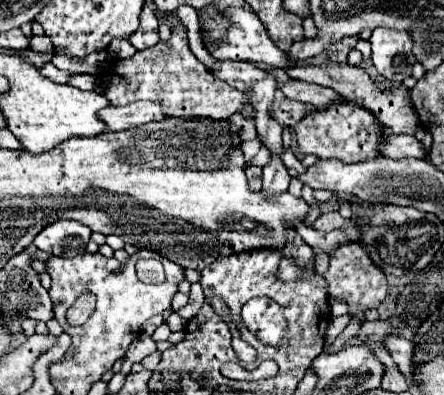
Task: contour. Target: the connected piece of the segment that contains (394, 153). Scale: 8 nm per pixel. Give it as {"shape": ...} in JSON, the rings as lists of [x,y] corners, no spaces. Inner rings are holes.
{"shape":[[[390,135],[390,139],[386,139],[386,151],[382,151],[382,155],[392,159],[402,157],[428,159],[428,149],[412,135]]]}

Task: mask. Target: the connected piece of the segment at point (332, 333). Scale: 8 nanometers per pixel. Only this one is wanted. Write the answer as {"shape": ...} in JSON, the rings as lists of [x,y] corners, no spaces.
{"shape":[[[350,315],[332,317],[330,319],[330,325],[328,325],[328,333],[326,333],[326,343],[332,343],[344,331],[344,327],[348,325],[348,321],[350,321]]]}

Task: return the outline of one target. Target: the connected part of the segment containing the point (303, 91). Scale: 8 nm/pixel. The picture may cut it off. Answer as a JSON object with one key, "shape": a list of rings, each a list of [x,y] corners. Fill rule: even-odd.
{"shape":[[[296,79],[288,81],[286,85],[280,85],[280,91],[290,99],[310,103],[314,107],[328,107],[330,103],[340,99],[332,89],[326,89],[314,83],[306,83],[306,81],[296,81]]]}

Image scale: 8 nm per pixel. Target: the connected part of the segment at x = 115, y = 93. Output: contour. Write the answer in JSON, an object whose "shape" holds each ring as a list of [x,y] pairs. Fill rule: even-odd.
{"shape":[[[182,23],[174,25],[168,41],[158,41],[148,49],[136,51],[128,59],[116,59],[104,79],[104,95],[112,105],[130,105],[138,99],[148,99],[162,103],[168,117],[228,119],[250,105],[248,93],[214,79],[214,75],[210,75],[210,71],[194,57]]]}

